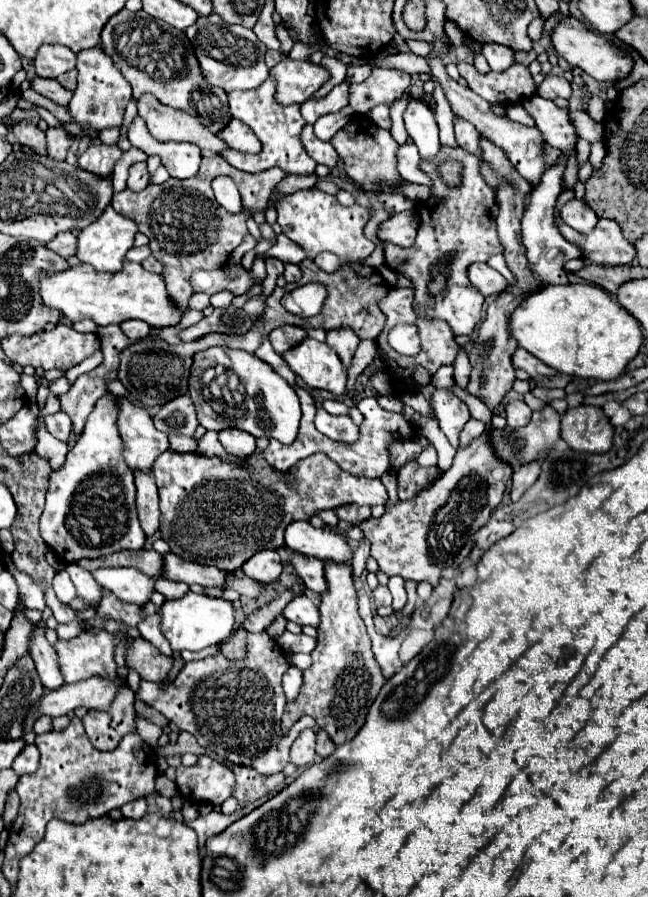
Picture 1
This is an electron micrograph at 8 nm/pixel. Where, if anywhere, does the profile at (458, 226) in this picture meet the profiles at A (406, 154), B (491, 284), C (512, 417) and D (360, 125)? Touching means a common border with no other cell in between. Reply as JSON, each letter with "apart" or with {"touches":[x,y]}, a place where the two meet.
{"A":{"touches":[425,172]},"B":{"touches":[469,279]},"C":"apart","D":{"touches":[426,199]}}

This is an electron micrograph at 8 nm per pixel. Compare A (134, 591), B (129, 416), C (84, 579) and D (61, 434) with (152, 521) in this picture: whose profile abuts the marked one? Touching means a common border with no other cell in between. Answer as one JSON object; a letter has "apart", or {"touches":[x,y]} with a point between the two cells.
{"A":"apart","B":{"touches":[143,470]},"C":"apart","D":"apart"}

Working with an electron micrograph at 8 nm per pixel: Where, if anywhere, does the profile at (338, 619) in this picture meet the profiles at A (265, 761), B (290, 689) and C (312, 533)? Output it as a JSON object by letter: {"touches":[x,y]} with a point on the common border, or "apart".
{"A":{"touches":[295,721]},"B":{"touches":[300,689]},"C":{"touches":[338,561]}}

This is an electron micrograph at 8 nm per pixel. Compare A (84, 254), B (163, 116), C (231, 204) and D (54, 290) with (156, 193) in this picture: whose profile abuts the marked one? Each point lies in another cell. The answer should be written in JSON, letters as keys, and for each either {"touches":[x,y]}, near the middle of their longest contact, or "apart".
{"A":{"touches":[125,216]},"B":{"touches":[210,151]},"C":{"touches":[237,190]},"D":{"touches":[169,297]}}

